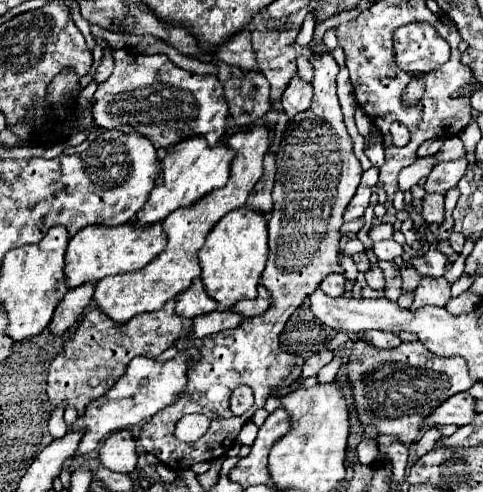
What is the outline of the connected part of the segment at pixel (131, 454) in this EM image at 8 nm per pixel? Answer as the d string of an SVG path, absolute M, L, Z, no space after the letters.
M121 430L105 438L99 446L99 460L113 472L133 472L137 466L137 450L131 430Z

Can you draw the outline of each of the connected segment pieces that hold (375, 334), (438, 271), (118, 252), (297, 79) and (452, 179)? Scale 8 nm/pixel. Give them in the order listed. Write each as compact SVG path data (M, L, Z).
M371 330L367 332L367 340L371 340L371 344L379 346L379 348L395 348L401 344L401 338L393 332L379 332L379 330Z
M431 248L431 250L425 252L423 256L411 260L411 264L417 268L417 272L419 272L421 276L433 276L433 278L443 276L447 262L449 262L449 258L447 258L443 252L439 252L437 248Z
M129 220L121 226L85 226L85 230L77 232L65 254L65 276L67 286L75 288L83 282L99 282L111 274L125 274L137 268L143 268L147 262L157 258L167 246L167 236L163 232L163 224L155 222L155 226L139 226L135 220Z
M295 74L281 96L281 104L285 108L285 114L289 118L293 118L297 112L307 110L311 100L313 100L313 84L303 80L299 74Z
M459 158L459 160L451 160L451 162L439 162L431 174L427 176L427 182L425 182L425 192L427 194L433 194L433 192L439 192L439 194L445 194L449 188L457 186L457 182L463 178L467 170L467 158Z

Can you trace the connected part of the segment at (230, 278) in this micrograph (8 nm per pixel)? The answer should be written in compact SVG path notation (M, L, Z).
M249 206L225 214L207 234L199 250L201 278L205 290L221 306L229 308L243 298L255 298L257 286L267 262L267 216Z

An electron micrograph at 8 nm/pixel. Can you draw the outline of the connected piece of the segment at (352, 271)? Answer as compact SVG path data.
M341 254L339 264L341 264L341 266L343 266L343 270L345 270L345 278L347 278L347 280L351 280L351 282L355 282L357 278L357 266L355 266L353 258L351 258L351 256L343 256L343 254Z

